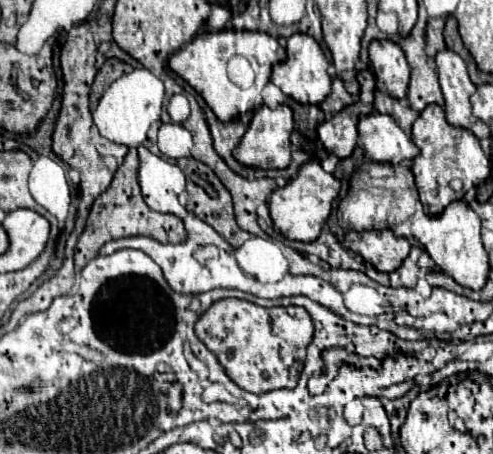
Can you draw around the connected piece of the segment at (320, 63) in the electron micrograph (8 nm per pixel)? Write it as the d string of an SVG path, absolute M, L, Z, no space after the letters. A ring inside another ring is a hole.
M294 33L288 37L288 43L286 43L286 59L272 67L270 81L274 85L278 85L286 95L290 95L292 99L296 99L304 105L306 103L320 105L322 99L326 99L326 95L330 93L330 85L332 85L332 79L326 69L328 69L328 59L326 59L320 43L306 33Z

